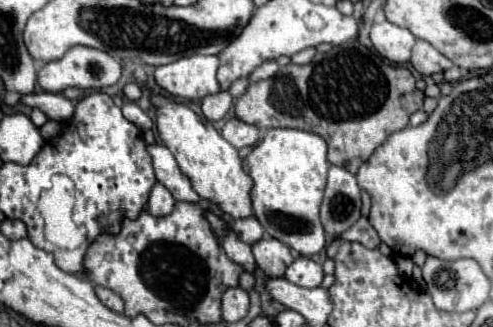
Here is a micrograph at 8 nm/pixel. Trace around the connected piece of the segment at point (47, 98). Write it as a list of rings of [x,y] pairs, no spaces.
[[[33,93],[29,97],[23,97],[21,101],[23,105],[41,109],[49,119],[55,121],[69,121],[69,117],[73,117],[73,109],[75,109],[75,101],[65,99],[61,93]]]

